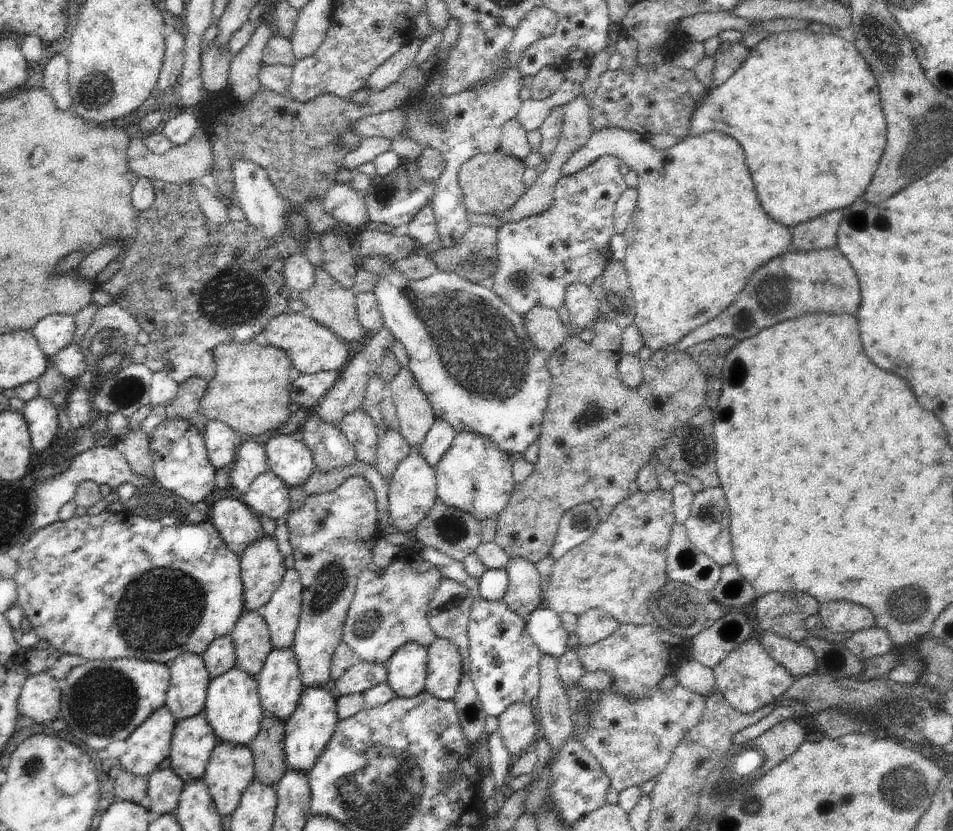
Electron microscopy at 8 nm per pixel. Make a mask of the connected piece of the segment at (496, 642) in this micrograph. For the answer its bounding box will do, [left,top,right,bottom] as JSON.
[418,546,542,717]

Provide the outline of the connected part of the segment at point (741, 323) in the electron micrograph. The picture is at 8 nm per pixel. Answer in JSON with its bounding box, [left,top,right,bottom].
[667,246,860,353]

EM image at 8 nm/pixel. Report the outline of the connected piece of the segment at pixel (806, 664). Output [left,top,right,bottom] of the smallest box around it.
[759,633,817,678]

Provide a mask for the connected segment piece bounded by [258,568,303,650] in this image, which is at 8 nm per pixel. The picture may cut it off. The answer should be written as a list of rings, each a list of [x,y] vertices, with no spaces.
[[[287,569],[272,598],[258,610],[268,625],[274,650],[292,648],[301,614],[302,579],[296,569]]]

